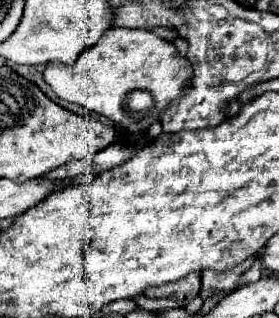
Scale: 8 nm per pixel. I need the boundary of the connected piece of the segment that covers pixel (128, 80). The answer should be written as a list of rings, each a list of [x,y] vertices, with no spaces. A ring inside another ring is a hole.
[[[112,27],[110,31],[106,31],[106,37],[102,37],[96,45],[86,49],[76,59],[76,63],[64,65],[54,61],[44,71],[46,83],[54,89],[54,93],[60,99],[84,105],[86,109],[108,117],[120,129],[132,133],[150,129],[150,125],[160,119],[160,115],[166,111],[172,99],[184,95],[184,91],[190,91],[192,89],[190,75],[192,75],[190,61],[178,53],[172,41],[166,41],[148,29],[120,29],[120,27]],[[136,89],[152,93],[154,97],[152,109],[144,113],[132,113],[126,109],[124,105],[126,95]]]

